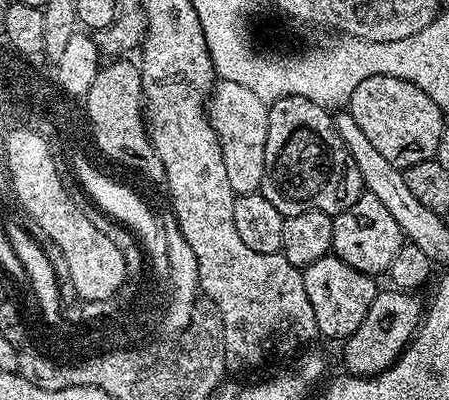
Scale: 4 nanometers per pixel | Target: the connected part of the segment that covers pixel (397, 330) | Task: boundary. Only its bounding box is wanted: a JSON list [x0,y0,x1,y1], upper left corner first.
[344,289,423,377]

